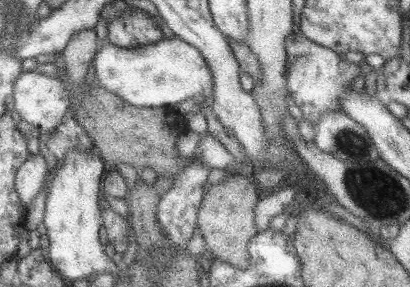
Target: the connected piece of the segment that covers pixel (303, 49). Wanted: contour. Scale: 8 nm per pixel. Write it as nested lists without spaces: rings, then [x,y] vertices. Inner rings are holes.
[[[291,33],[284,39],[286,51],[285,81],[288,98],[302,111],[302,119],[317,124],[324,111],[340,109],[340,97],[352,87],[352,81],[360,75],[359,64],[343,59],[325,46],[319,46],[301,34]]]

